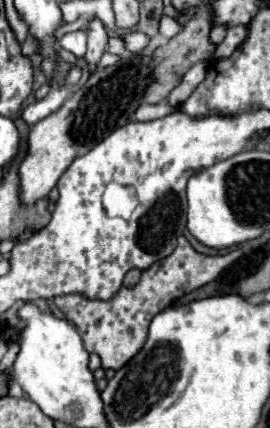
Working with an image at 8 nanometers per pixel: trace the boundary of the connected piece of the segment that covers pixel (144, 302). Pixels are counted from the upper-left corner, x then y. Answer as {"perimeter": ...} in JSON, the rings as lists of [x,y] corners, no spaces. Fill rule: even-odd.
{"perimeter":[[[180,236],[176,250],[168,258],[158,260],[150,268],[146,268],[136,286],[122,286],[110,300],[90,300],[82,294],[62,294],[54,298],[54,304],[66,314],[66,318],[70,318],[76,324],[86,350],[100,354],[102,368],[118,370],[142,348],[148,336],[148,324],[158,312],[162,312],[162,308],[168,308],[182,294],[188,294],[212,282],[226,266],[230,266],[240,256],[240,248],[220,256],[198,254],[190,246],[190,242],[184,236]]]}

